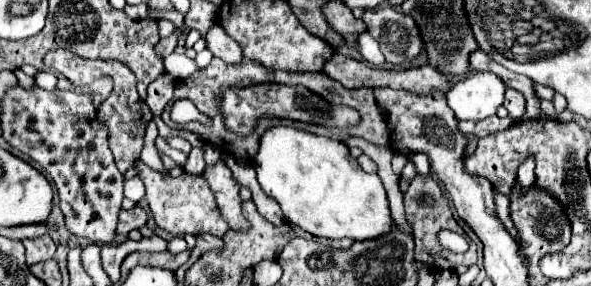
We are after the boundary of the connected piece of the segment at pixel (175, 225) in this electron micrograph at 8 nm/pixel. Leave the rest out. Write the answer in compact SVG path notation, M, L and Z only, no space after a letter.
M137 161L135 167L141 171L139 177L143 179L145 187L147 187L147 195L145 201L151 209L151 215L157 223L159 229L165 229L171 235L183 237L183 235L199 235L199 233L211 233L217 237L223 237L229 231L227 221L223 219L223 215L219 213L219 207L215 203L213 193L209 191L207 181L203 179L203 175L189 175L189 173L181 173L179 177L171 177L171 175L163 175L155 169L149 169L145 163Z

